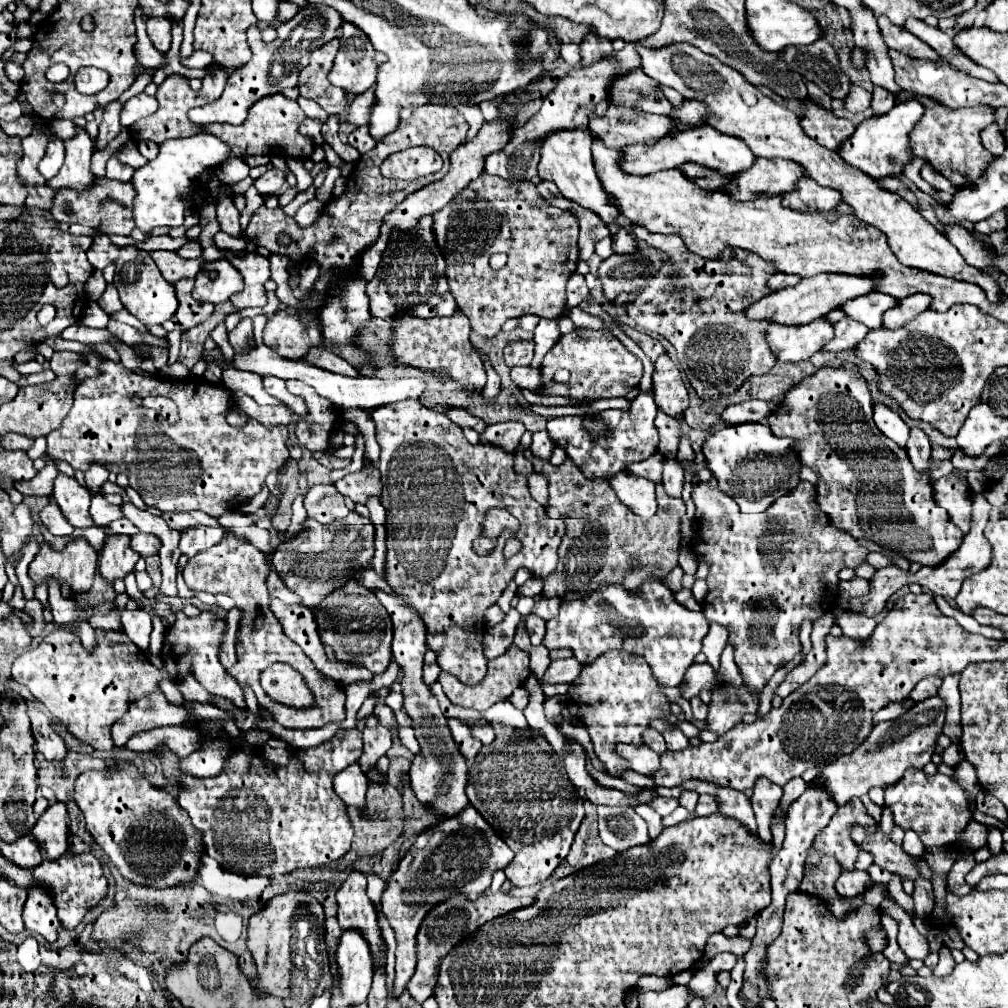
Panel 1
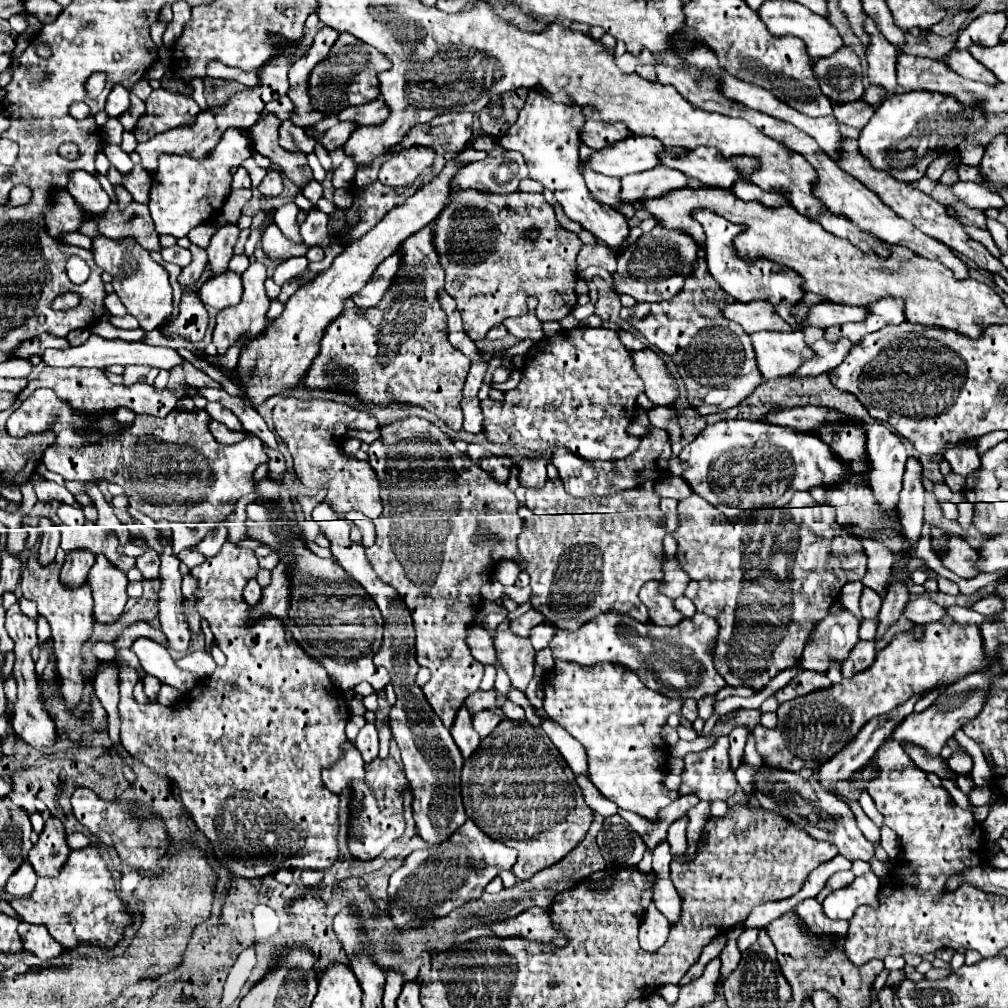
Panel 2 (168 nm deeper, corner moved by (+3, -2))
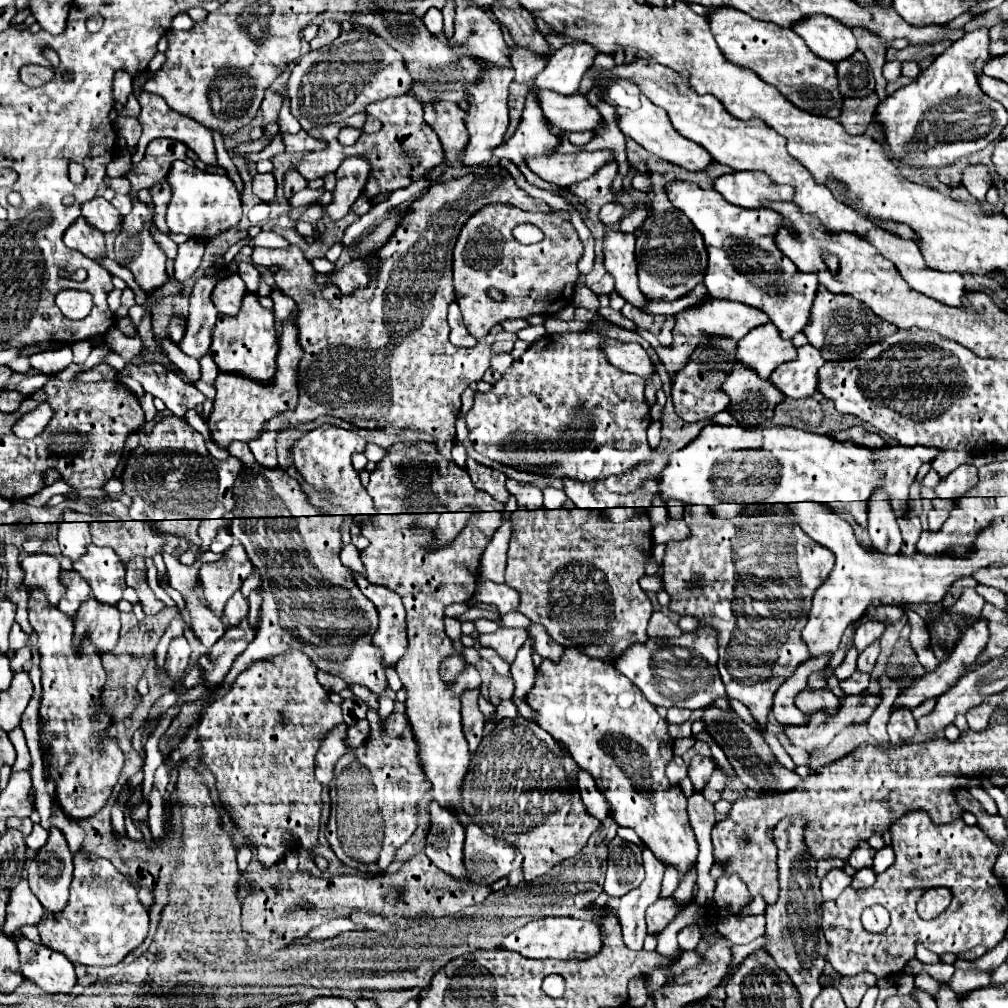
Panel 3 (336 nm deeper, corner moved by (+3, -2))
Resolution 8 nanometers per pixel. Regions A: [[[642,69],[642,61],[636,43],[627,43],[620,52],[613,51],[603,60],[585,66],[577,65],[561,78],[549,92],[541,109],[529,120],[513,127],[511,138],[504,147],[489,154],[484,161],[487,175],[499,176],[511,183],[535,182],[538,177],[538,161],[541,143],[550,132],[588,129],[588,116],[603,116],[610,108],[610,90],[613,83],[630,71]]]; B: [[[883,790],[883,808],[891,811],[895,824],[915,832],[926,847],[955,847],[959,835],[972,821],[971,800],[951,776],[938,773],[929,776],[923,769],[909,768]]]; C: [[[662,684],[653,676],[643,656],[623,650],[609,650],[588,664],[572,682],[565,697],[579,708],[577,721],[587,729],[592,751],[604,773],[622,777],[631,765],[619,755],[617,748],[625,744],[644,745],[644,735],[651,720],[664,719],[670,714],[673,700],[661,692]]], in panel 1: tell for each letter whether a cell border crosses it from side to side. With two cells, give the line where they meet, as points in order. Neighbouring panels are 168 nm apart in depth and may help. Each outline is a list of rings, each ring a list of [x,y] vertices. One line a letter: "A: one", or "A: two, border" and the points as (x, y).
A: one
B: one
C: one

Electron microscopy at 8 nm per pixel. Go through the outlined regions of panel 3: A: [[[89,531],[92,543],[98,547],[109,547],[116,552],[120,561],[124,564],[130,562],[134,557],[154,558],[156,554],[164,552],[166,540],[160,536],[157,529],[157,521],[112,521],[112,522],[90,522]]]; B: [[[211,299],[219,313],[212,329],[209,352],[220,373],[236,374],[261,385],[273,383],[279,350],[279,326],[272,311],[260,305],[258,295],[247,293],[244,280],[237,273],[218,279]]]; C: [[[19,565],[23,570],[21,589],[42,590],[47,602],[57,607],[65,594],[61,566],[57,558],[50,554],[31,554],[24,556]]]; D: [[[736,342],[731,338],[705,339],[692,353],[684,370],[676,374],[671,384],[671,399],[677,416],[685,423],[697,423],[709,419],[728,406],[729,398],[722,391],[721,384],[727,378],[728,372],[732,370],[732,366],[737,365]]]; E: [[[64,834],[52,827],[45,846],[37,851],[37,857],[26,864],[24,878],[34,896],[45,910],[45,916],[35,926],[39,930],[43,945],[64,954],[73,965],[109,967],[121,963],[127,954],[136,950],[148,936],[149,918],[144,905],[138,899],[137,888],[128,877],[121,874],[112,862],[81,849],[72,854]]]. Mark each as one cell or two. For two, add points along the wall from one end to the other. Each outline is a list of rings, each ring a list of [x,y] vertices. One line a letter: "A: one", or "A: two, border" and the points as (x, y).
A: one
B: two, border (247, 293), (242, 299), (236, 315), (229, 316), (221, 312), (219, 313)
C: one
D: one
E: two, border (73, 854), (72, 878), (65, 906), (56, 914), (45, 913)

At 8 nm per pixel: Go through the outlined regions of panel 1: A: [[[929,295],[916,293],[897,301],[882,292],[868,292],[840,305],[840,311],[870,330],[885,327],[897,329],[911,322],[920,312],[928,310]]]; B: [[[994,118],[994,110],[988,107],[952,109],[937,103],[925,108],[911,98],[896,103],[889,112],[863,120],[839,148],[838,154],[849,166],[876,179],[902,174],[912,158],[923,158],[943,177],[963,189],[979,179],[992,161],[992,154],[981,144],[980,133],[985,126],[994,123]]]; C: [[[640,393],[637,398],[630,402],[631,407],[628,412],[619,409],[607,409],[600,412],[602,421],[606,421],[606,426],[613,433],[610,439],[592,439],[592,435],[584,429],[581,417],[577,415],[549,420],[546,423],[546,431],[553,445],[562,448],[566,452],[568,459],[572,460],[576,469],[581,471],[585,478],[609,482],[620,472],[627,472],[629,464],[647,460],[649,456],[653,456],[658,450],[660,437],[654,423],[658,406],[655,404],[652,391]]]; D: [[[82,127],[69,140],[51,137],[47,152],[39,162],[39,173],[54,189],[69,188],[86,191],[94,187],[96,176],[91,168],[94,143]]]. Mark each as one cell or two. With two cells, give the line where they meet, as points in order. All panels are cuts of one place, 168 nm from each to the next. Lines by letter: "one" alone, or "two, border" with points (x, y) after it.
A: two, border (897, 303), (882, 315), (882, 326)
B: two, border (926, 108), (909, 135), (910, 150), (915, 156)
C: one
D: two, border (63, 142), (63, 161), (58, 171), (48, 181)

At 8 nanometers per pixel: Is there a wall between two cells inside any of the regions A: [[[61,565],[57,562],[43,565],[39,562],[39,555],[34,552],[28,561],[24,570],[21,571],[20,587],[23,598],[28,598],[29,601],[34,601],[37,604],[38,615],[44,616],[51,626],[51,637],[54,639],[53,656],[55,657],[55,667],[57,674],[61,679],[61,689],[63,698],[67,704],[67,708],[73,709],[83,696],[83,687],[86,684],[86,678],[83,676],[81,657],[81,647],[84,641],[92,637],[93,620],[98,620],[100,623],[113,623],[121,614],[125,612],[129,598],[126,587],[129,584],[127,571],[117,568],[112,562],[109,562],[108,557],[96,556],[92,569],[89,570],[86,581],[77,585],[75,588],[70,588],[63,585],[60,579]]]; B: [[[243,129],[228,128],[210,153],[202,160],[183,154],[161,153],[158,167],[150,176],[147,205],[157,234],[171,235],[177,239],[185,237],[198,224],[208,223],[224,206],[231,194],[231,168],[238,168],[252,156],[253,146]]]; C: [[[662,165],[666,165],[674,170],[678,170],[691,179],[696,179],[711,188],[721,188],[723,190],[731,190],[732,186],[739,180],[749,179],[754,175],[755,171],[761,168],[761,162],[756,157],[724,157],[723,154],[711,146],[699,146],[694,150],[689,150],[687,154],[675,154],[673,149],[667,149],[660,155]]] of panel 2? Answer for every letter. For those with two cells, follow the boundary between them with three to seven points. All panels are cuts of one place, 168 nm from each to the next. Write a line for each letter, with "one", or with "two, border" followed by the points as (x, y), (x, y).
A: two, border (86, 580), (91, 591), (92, 616), (95, 619)
B: one
C: one

